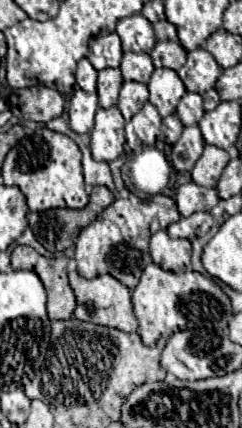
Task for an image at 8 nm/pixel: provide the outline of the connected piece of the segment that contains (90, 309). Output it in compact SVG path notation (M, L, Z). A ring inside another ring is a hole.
M72 271L68 275L70 275L70 287L78 299L78 307L74 311L76 319L90 321L96 325L114 327L120 331L136 331L138 329L138 319L134 317L134 311L132 311L130 289L124 287L118 279L114 279L112 275L100 275L96 279L84 279L76 271Z

